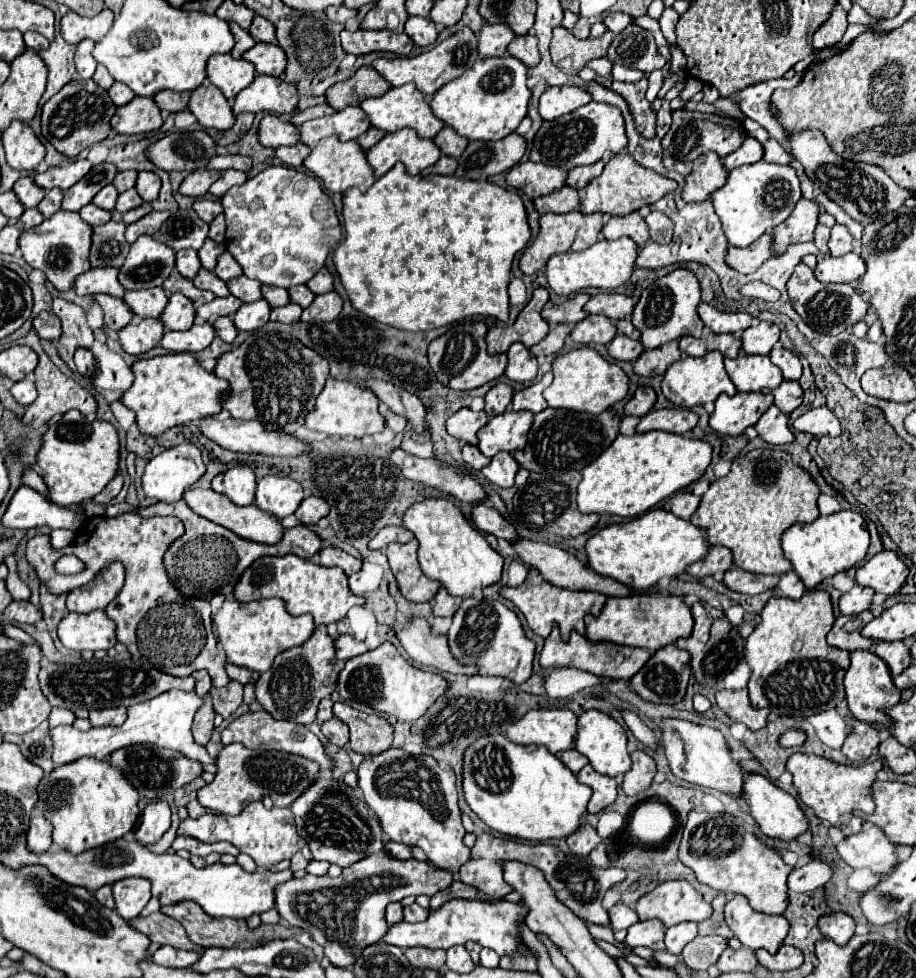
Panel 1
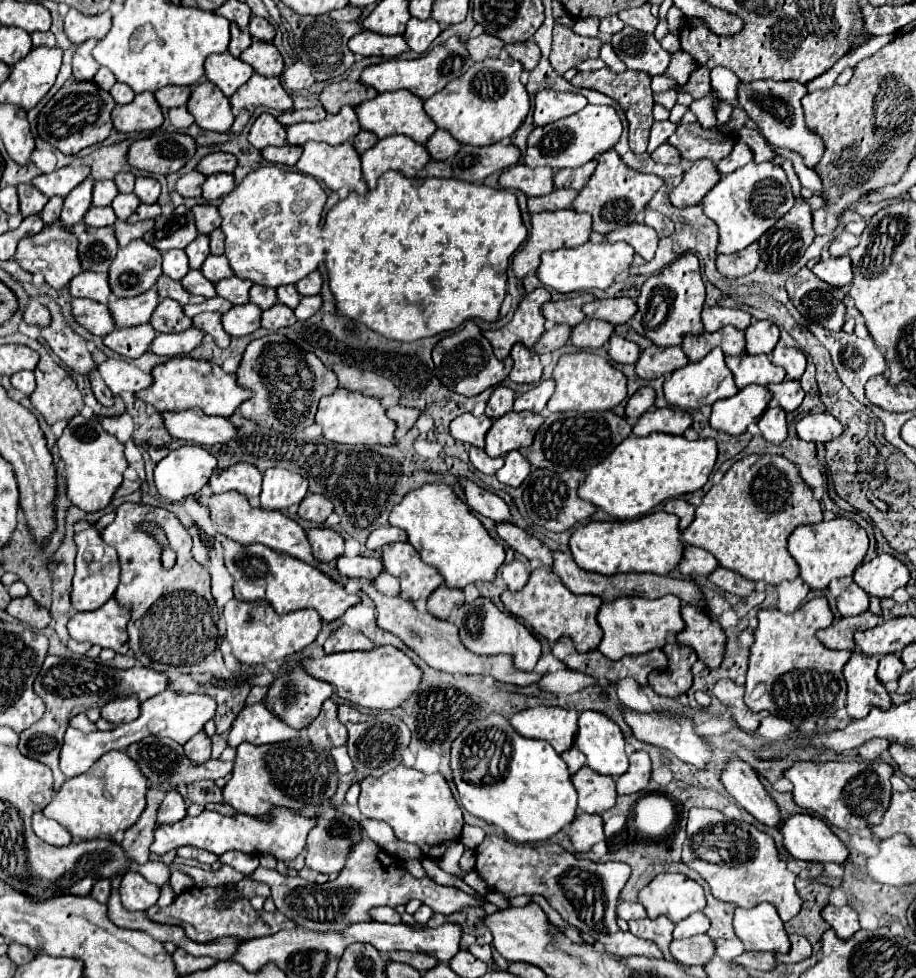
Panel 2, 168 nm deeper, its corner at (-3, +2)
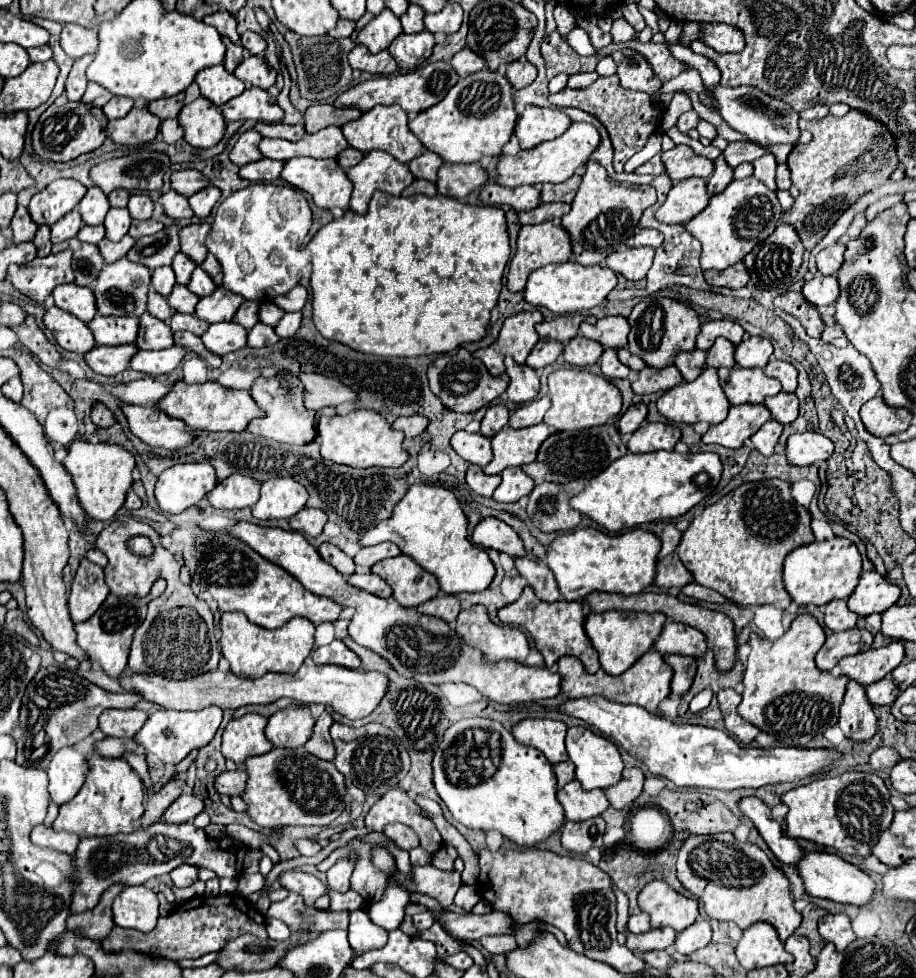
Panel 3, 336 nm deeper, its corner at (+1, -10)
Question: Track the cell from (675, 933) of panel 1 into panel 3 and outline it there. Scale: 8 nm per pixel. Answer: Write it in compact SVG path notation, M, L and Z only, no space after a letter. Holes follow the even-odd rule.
M697 920L689 928L677 934L675 950L681 954L693 954L699 948L705 948L711 942L711 926L705 920Z

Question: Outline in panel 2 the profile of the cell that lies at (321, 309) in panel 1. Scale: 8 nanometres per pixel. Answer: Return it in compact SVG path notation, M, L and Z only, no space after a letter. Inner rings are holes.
M319 294L315 296L303 296L297 306L297 320L307 320L307 316L313 316L323 306L323 298Z

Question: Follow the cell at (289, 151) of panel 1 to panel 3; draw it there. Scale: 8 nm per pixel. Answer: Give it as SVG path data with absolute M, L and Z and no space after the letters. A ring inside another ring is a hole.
M261 158L257 162L251 162L243 168L239 168L239 176L249 182L275 182L283 170L283 164L279 160Z

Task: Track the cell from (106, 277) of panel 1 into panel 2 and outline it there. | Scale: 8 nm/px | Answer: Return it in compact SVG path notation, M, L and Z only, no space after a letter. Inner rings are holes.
M85 270L69 282L69 292L73 298L91 298L107 304L111 296L111 286L107 284L107 274Z

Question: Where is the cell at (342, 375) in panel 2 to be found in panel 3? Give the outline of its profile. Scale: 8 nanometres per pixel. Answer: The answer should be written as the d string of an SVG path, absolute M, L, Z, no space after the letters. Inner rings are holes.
M295 374L305 390L305 406L309 410L321 410L325 406L339 406L343 402L353 402L355 392L335 378L325 378L319 374Z

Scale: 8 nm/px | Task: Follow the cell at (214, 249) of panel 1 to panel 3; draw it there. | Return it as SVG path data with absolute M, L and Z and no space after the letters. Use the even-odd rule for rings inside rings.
M177 252L177 254L175 254L175 260L173 260L173 264L171 264L171 268L175 270L177 284L187 286L187 284L189 284L189 278L191 278L191 272L195 270L195 264L193 264L183 252Z

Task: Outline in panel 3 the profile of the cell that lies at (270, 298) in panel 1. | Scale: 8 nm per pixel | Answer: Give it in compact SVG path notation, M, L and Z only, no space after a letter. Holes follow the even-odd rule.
M255 300L243 302L243 304L239 306L239 310L237 310L233 322L241 324L241 326L247 328L247 330L253 328L253 326L259 322L259 302L255 302Z

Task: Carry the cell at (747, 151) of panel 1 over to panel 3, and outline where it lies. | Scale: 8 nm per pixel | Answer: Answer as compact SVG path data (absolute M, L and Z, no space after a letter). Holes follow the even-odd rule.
M719 156L713 164L715 164L715 170L709 176L709 180L707 180L707 192L709 192L709 196L723 192L729 186L729 182L733 180L733 168L727 166L723 156Z

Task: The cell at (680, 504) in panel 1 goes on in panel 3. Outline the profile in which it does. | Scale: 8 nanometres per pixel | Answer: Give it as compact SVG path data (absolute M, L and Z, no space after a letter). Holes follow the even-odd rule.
M657 522L655 526L653 526L653 534L661 540L661 550L659 550L659 560L661 558L665 558L667 554L671 554L675 548L677 548L677 544L679 544L679 540L681 540L681 532L675 528L675 524L671 524L671 522Z

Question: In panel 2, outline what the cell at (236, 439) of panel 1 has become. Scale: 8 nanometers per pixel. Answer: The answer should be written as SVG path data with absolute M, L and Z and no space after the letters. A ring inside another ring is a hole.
M197 408L183 412L165 412L163 414L165 428L171 436L183 438L193 444L225 444L237 436L237 428L229 418L207 416Z

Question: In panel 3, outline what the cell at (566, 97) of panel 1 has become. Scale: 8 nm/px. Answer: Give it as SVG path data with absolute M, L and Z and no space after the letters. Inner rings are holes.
M527 106L525 112L517 118L515 136L519 138L521 150L529 150L561 136L571 126L571 120L557 108L539 108Z

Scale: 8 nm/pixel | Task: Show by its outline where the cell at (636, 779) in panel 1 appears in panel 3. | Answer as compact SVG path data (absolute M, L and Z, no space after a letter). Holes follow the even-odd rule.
M625 768L619 784L605 788L605 796L613 808L621 810L639 798L639 794L643 790L643 780L645 778L639 768Z

